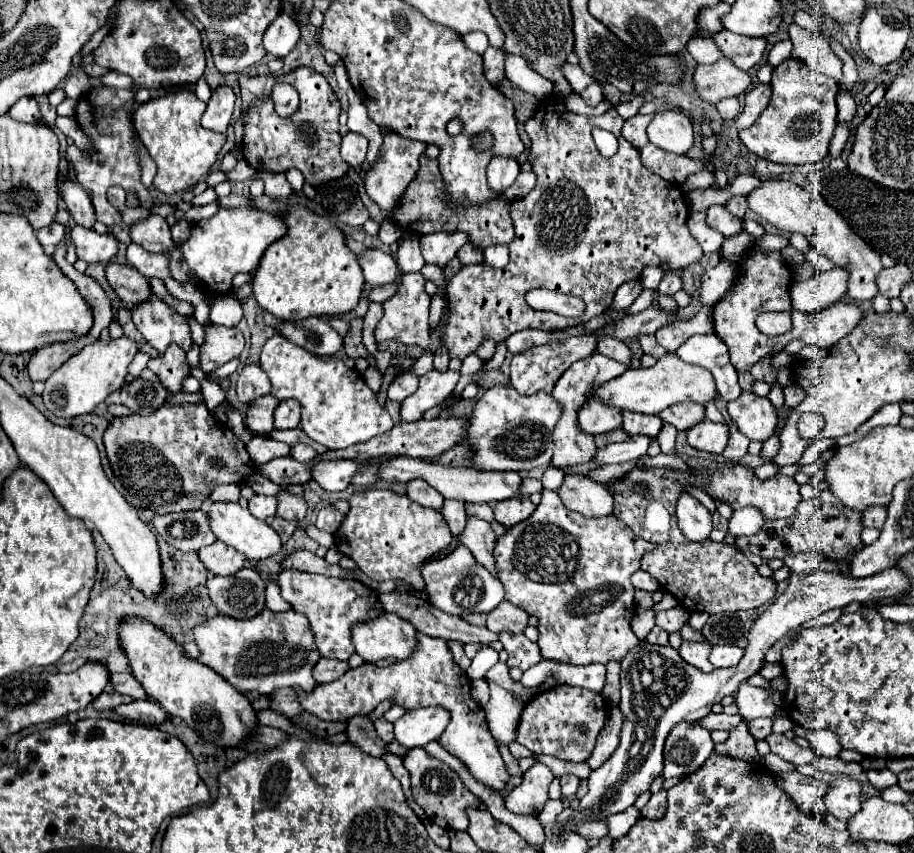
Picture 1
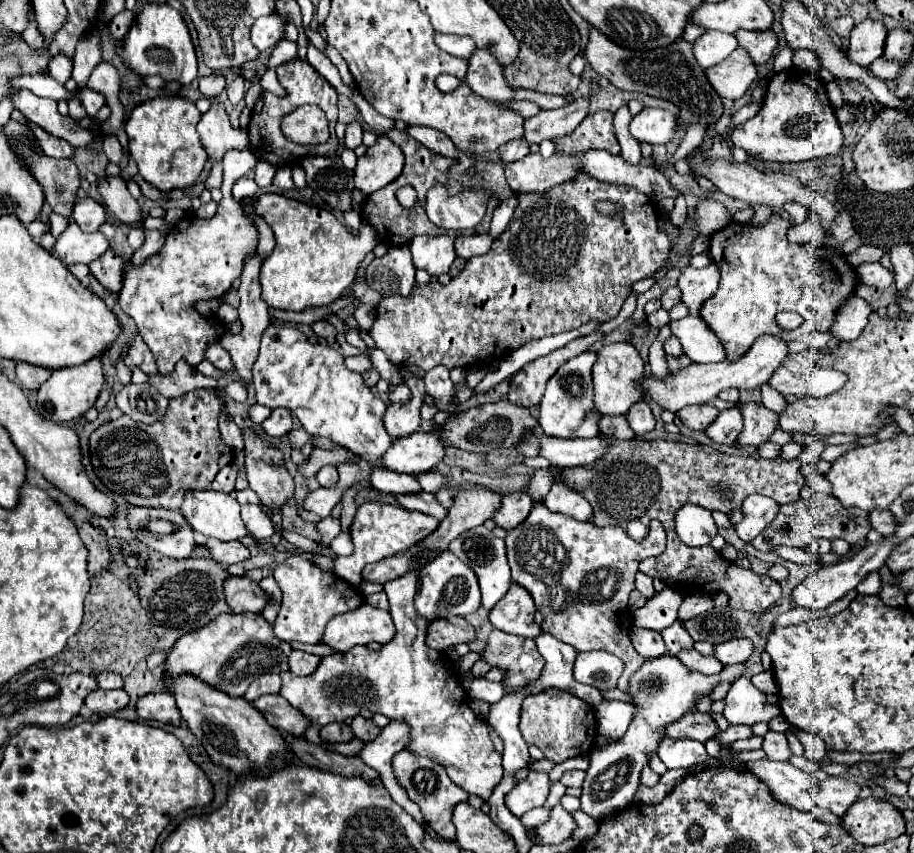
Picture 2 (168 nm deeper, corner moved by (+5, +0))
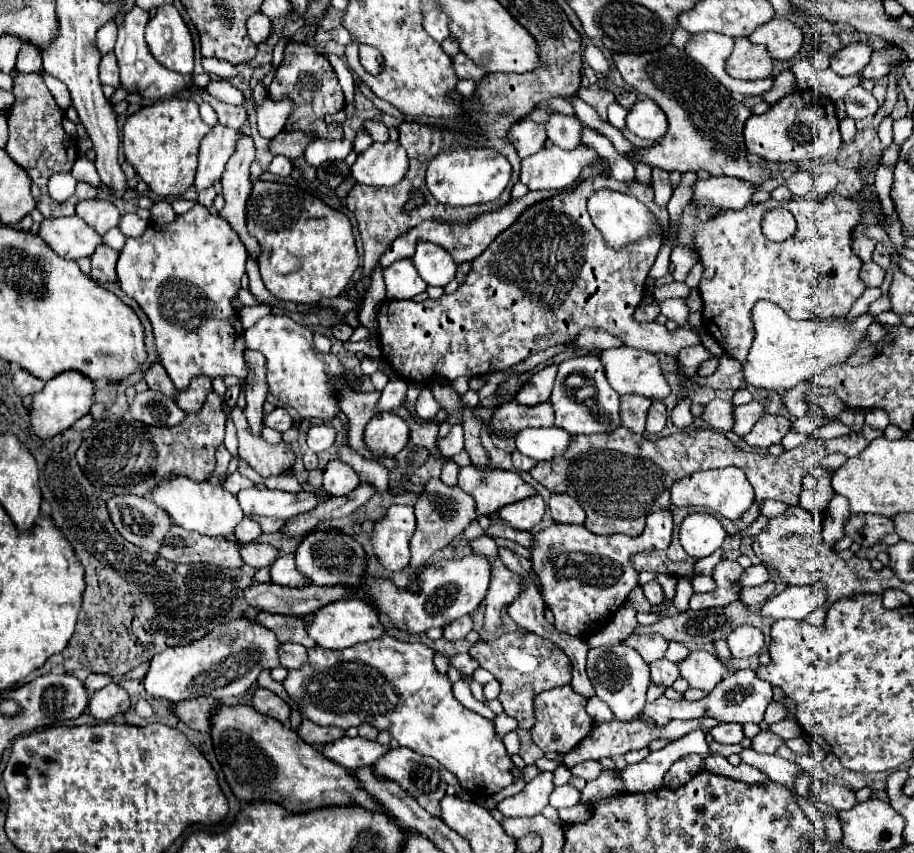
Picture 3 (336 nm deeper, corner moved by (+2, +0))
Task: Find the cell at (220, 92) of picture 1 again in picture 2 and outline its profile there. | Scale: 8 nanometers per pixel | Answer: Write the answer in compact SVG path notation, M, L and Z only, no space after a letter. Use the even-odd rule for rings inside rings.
M213 103L211 109L201 117L197 125L197 133L201 137L201 145L207 151L211 163L223 159L223 155L231 149L247 149L247 133L243 129L235 129L229 123L229 115L221 103Z

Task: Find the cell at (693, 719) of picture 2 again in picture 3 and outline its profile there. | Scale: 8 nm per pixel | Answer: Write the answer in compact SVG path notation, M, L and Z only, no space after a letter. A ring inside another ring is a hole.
M704 717L704 719L690 719L690 721L668 721L666 725L662 727L650 727L650 725L644 725L642 721L618 721L618 719L612 719L608 723L596 723L592 733L588 733L584 737L584 741L578 743L578 747L574 747L566 757L566 767L574 767L576 763L580 761L586 761L586 759L602 759L602 757L610 757L614 761L622 761L622 757L628 753L628 751L634 751L634 749L644 749L648 747L652 741L656 739L668 739L668 741L676 741L684 735L688 735L690 731L704 731L708 733L712 727L716 727L718 721L710 719L710 717Z

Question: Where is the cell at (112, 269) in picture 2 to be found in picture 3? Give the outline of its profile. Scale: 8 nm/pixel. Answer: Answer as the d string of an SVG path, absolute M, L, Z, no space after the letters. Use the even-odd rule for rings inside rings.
M100 245L92 255L92 279L96 283L114 283L116 281L116 261L118 251L108 245Z

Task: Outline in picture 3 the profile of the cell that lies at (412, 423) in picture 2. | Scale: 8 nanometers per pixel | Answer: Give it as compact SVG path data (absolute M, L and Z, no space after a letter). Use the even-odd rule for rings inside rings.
M384 413L370 419L364 429L364 441L370 453L398 455L410 441L408 421L396 413Z

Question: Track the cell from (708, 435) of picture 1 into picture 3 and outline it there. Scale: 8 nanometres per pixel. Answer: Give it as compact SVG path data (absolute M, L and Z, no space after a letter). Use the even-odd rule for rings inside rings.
M750 401L746 405L738 405L734 407L734 427L732 431L738 437L744 437L746 433L750 433L752 425L758 421L758 417L764 413L762 405L758 401Z

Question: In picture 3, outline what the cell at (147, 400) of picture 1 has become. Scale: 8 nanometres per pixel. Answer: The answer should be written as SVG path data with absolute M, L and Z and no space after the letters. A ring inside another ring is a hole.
M152 389L136 393L130 405L130 413L136 421L156 427L178 425L178 421L182 421L182 417L186 415L182 409L178 409L178 405L170 397L166 397L164 393L156 393Z

